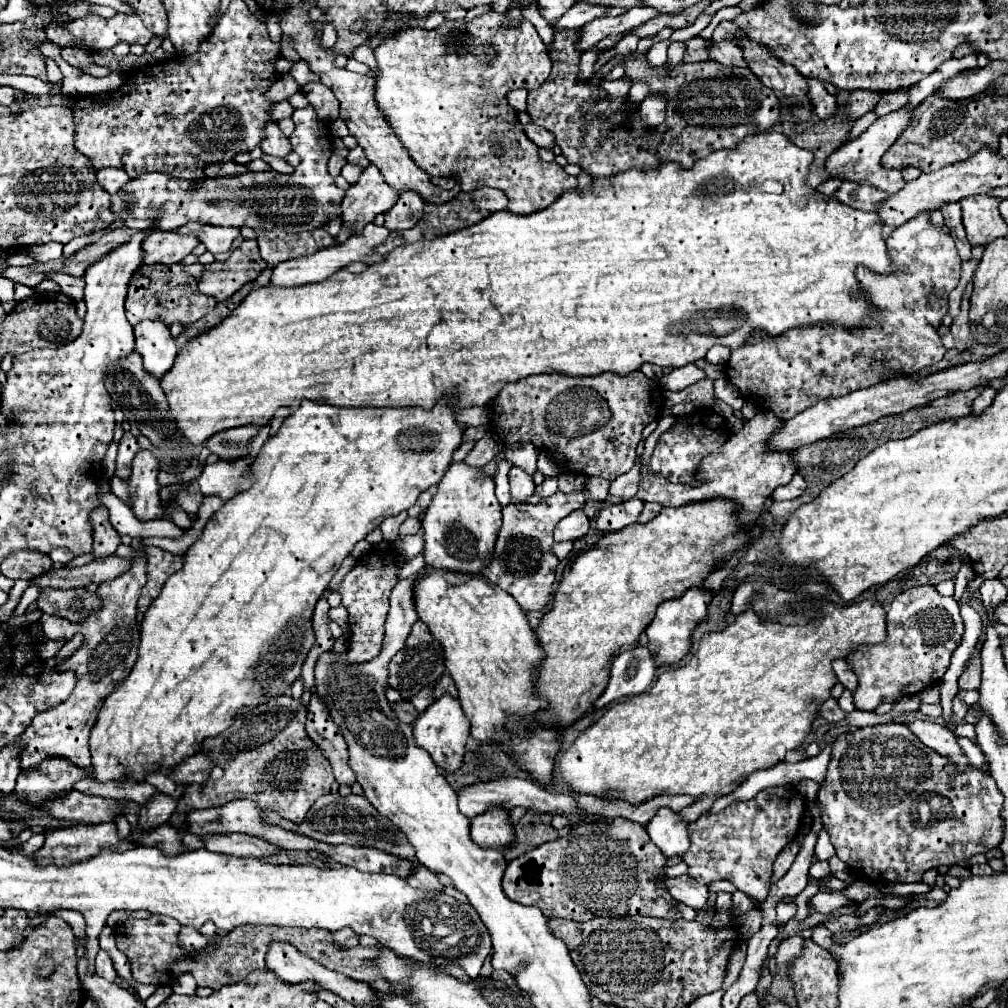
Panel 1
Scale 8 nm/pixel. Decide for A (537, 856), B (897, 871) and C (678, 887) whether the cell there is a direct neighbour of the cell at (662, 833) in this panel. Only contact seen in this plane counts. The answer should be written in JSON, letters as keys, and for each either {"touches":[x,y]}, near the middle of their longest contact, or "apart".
{"A":{"touches":[655,843]},"B":"apart","C":"apart"}

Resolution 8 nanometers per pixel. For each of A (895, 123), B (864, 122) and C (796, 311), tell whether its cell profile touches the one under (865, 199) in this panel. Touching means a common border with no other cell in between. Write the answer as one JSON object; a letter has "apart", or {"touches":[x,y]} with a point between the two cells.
{"A":{"touches":[868,185]},"B":"apart","C":{"touches":[852,207]}}

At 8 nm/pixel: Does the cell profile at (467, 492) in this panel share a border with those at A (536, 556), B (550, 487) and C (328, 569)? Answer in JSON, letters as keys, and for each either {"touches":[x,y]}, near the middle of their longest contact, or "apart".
{"A":{"touches":[495,542]},"B":"apart","C":{"touches":[442,476]}}

